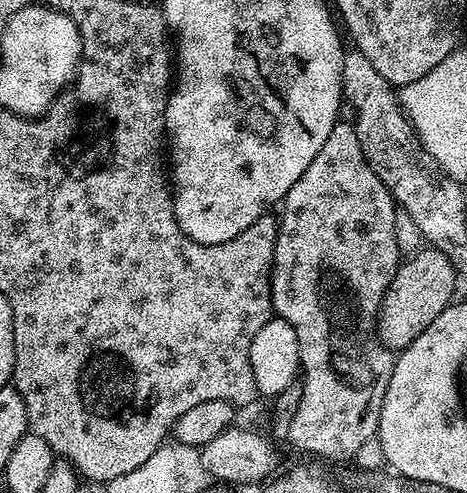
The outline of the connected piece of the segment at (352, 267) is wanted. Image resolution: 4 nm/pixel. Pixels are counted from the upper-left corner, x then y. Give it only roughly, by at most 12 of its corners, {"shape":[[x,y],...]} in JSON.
{"shape":[[350,121],[289,188],[269,306],[297,332],[289,442],[354,459],[396,355],[395,199]]}

